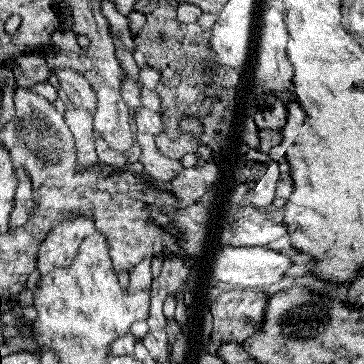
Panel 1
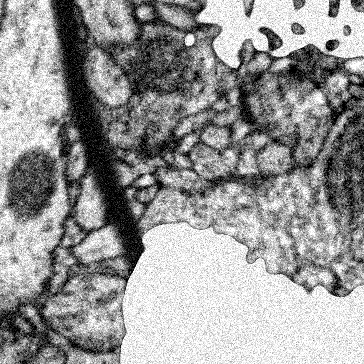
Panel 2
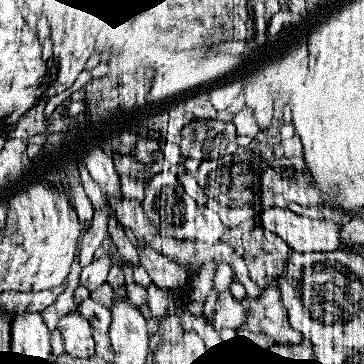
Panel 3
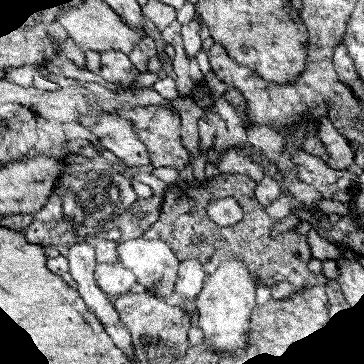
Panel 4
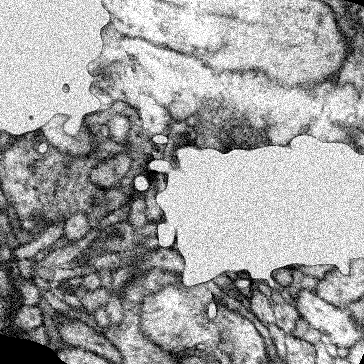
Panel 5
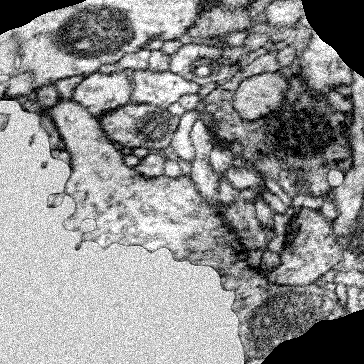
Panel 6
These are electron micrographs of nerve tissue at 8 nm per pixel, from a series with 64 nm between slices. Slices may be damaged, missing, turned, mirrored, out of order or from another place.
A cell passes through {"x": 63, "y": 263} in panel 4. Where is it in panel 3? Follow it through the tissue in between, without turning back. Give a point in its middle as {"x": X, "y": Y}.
{"x": 294, "y": 146}

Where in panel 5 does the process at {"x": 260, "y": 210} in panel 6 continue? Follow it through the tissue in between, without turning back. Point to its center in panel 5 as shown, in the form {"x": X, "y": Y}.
{"x": 77, "y": 228}

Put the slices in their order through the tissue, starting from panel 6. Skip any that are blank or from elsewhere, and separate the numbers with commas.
6, 2, 1, 4, 5, 3

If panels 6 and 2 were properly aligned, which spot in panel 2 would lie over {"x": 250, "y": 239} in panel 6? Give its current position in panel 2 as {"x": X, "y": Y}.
{"x": 226, "y": 162}

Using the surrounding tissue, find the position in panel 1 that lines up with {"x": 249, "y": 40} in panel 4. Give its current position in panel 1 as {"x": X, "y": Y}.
{"x": 87, "y": 254}

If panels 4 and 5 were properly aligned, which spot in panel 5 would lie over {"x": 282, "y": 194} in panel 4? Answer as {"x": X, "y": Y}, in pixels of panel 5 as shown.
{"x": 65, "y": 231}

